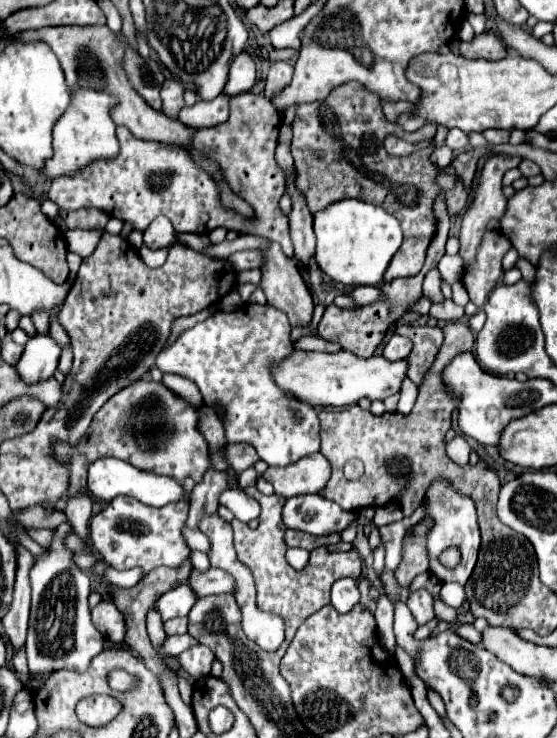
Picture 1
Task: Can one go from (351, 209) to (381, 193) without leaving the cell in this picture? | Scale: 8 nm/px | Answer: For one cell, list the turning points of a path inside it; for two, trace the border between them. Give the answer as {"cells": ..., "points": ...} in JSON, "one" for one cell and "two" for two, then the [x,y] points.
{"cells":"two","points":[[324,208],[342,199],[359,199],[363,200],[363,202],[370,202],[375,204],[375,206],[380,206],[385,212],[392,214],[395,218]]}

